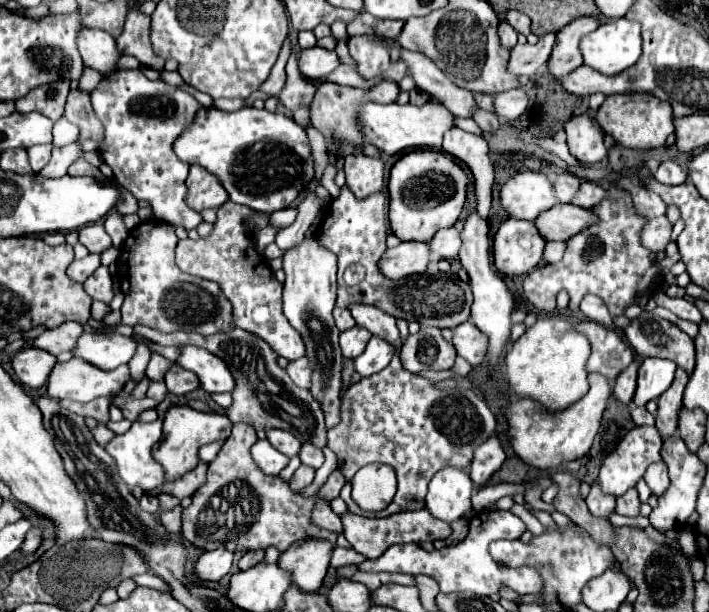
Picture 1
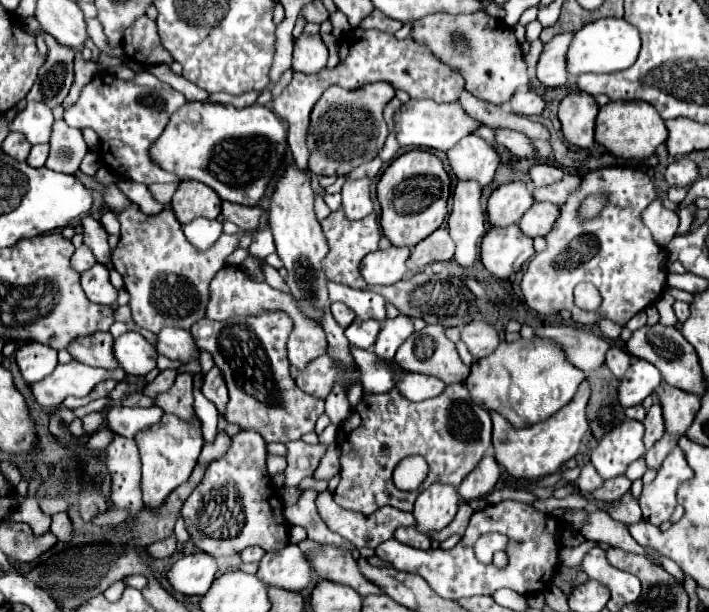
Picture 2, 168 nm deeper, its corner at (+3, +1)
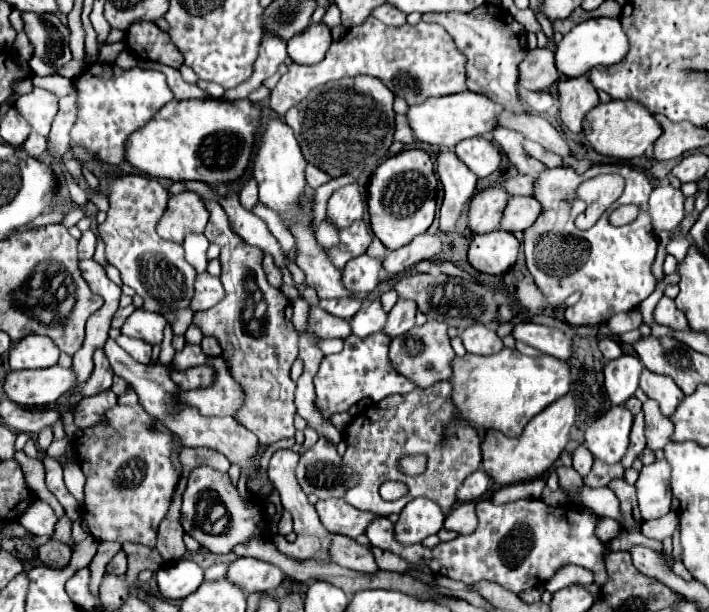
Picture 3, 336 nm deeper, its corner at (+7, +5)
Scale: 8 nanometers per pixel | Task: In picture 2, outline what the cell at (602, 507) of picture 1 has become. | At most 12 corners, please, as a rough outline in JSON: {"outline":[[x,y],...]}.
{"outline":[[584,464],[578,482],[588,494],[602,486],[592,464]]}

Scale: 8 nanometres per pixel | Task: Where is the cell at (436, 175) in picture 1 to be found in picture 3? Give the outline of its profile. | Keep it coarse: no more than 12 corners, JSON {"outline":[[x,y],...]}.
{"outline":[[424,150],[374,170],[370,226],[388,250],[430,228],[438,178]]}

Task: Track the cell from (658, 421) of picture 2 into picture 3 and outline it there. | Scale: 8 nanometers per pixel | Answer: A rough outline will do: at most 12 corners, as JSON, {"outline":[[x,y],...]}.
{"outline":[[644,414],[634,416],[630,446],[622,466],[630,468],[644,450]]}

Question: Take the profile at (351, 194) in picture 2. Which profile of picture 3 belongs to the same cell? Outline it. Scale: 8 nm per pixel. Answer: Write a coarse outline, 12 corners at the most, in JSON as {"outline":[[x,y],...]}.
{"outline":[[356,182],[328,200],[328,216],[338,228],[364,218],[366,204]]}

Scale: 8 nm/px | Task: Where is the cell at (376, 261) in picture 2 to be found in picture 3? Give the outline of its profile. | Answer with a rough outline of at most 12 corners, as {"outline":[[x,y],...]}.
{"outline":[[362,254],[342,270],[344,286],[372,292],[382,258]]}

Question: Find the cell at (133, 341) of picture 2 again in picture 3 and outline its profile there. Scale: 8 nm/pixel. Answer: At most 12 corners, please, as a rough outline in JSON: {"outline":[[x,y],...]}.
{"outline":[[124,334],[116,342],[140,364],[150,362],[152,346]]}

